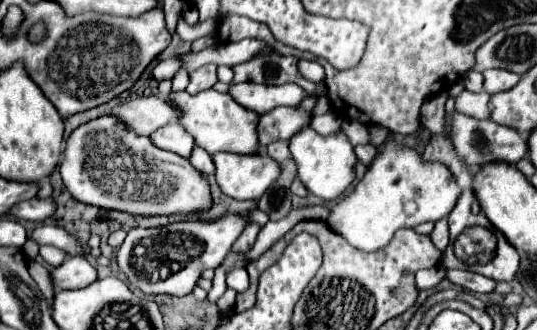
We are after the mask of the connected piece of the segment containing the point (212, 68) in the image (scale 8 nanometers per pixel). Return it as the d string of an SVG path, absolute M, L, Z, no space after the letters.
M203 65L195 73L191 73L191 83L187 87L189 95L197 95L199 91L211 89L217 83L217 65Z

